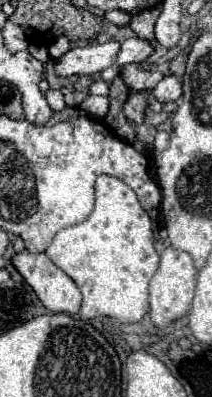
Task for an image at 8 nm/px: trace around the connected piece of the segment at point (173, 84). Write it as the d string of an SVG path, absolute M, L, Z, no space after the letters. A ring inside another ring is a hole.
M165 76L155 88L153 88L153 96L163 104L163 102L175 102L179 100L183 94L181 90L181 82L175 76Z

